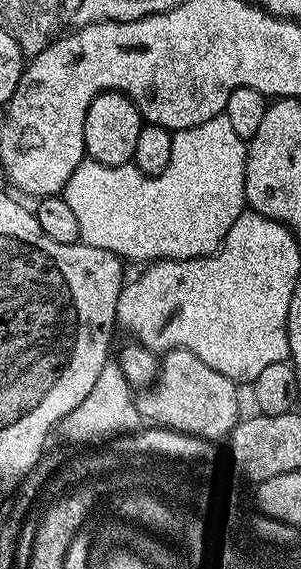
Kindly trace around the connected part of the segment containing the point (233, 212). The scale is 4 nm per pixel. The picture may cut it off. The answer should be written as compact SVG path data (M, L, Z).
M222 113L216 118L206 120L206 124L198 124L194 128L175 131L172 135L172 143L174 144L174 152L170 152L170 164L166 168L166 172L161 174L149 176L142 173L135 164L107 166L106 164L98 164L91 160L80 162L78 168L74 168L74 174L70 176L70 180L64 185L62 197L66 200L66 204L70 204L74 217L78 219L80 241L84 245L102 248L106 252L114 252L121 260L127 260L129 263L131 263L130 261L144 262L140 264L148 264L153 260L163 260L165 258L206 258L209 254L215 254L224 245L234 220L238 220L238 216L243 214L246 209L244 200L244 169L248 159L248 148L245 139L240 138L238 132L234 132L234 124L230 124L228 117Z

